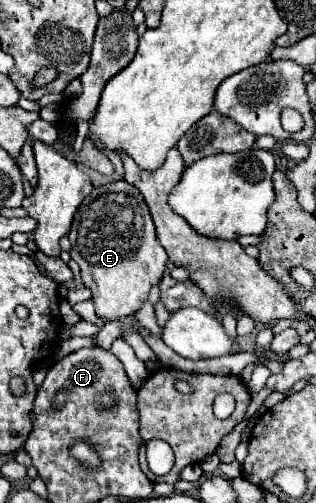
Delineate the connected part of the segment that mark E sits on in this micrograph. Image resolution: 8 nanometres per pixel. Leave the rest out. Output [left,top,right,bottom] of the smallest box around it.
[68,179,168,321]

